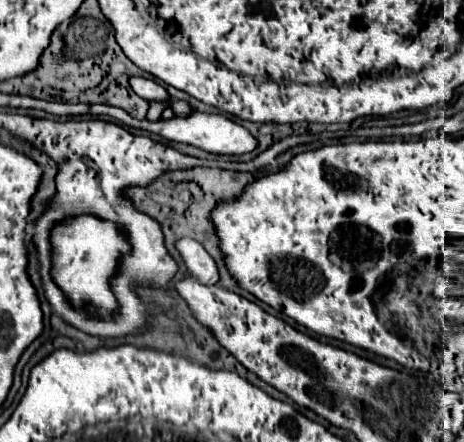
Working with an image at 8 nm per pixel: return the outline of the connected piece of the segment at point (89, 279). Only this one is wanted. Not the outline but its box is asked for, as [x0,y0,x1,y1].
[51,215,129,313]

